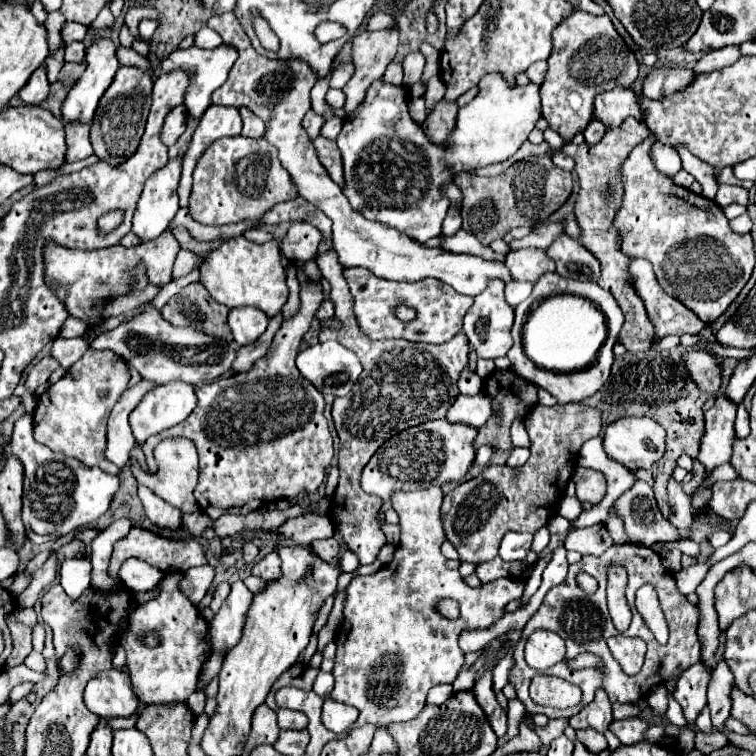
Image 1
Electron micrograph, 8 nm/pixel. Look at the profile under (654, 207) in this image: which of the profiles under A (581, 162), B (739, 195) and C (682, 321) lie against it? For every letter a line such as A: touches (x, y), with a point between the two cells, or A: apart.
A: touches (621, 200)
B: touches (717, 204)
C: touches (666, 292)

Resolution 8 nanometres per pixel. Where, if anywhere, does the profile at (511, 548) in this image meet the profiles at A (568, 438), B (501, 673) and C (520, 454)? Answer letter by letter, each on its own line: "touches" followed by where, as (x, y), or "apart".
A: touches (509, 531)
B: apart
C: apart

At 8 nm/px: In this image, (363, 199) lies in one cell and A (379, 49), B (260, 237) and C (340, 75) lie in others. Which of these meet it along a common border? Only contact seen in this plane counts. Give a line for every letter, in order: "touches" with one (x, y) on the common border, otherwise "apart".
A: touches (364, 96)
B: apart
C: apart

